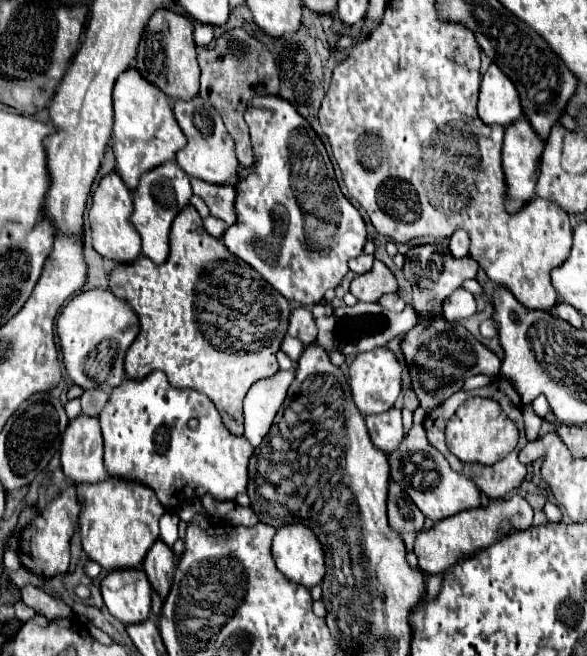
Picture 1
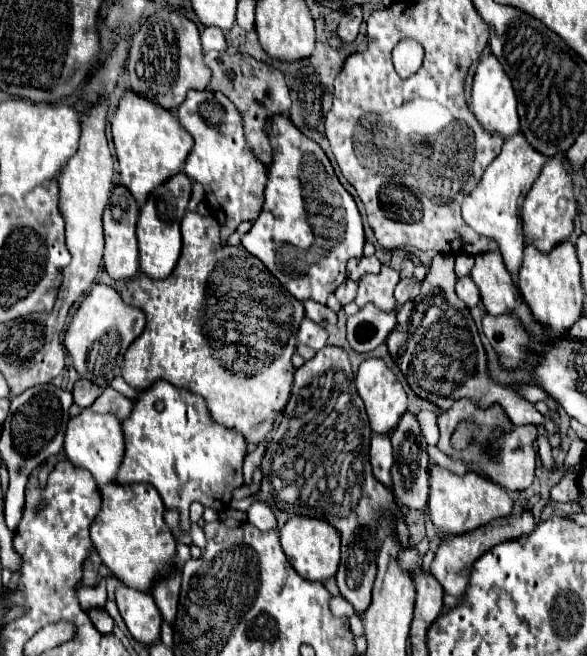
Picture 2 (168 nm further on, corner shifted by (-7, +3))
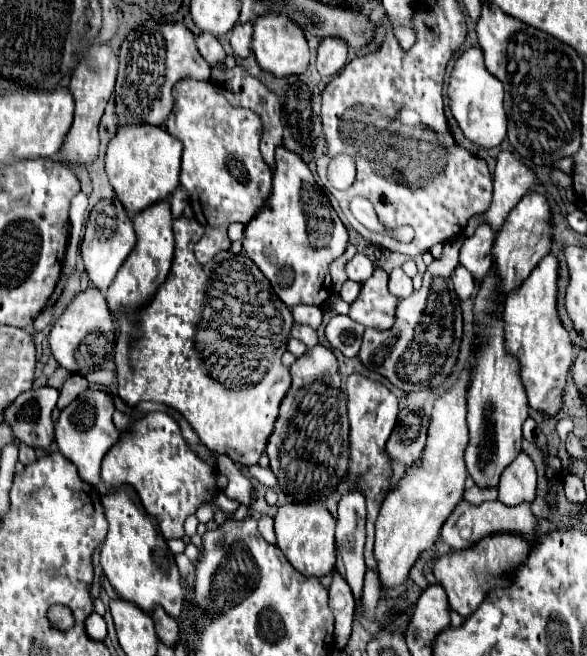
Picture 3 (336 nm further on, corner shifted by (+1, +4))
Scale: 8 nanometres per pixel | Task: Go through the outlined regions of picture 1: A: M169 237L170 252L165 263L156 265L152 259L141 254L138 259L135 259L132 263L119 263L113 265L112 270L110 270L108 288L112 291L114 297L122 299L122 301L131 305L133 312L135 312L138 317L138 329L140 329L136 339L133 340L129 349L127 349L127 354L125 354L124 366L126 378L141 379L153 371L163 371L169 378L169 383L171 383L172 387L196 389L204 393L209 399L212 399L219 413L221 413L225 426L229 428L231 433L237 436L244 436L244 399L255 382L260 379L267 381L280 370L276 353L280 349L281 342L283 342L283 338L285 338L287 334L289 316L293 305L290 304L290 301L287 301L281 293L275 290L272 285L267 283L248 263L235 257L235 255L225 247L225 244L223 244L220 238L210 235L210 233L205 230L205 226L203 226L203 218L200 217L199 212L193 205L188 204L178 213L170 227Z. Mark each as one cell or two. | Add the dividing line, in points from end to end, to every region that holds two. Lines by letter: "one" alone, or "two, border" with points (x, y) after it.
A: one

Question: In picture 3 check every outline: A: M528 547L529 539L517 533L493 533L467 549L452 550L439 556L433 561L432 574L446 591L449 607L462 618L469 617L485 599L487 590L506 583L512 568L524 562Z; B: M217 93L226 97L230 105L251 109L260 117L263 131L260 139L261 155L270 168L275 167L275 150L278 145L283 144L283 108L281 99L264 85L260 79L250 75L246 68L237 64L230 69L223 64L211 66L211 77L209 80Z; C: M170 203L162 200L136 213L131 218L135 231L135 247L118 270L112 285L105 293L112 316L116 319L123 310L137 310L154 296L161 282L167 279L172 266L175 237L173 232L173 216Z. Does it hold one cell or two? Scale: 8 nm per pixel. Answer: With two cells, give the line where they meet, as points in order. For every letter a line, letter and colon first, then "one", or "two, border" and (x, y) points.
A: one
B: one
C: one

